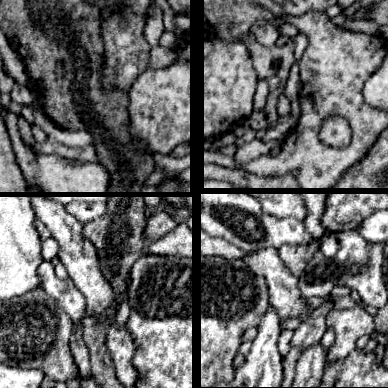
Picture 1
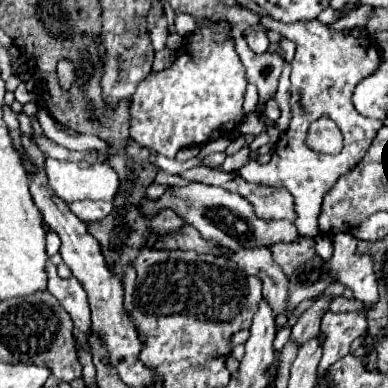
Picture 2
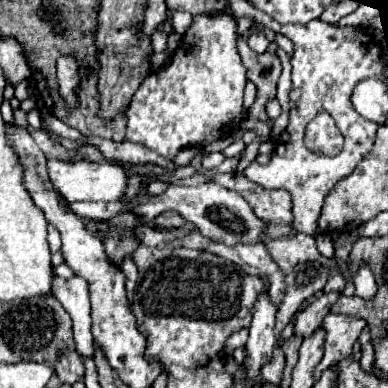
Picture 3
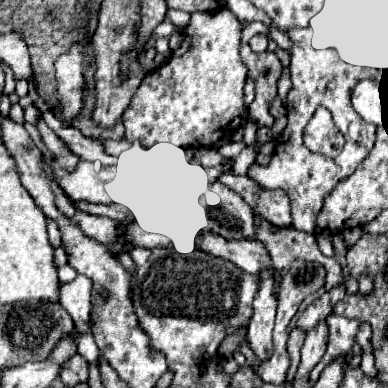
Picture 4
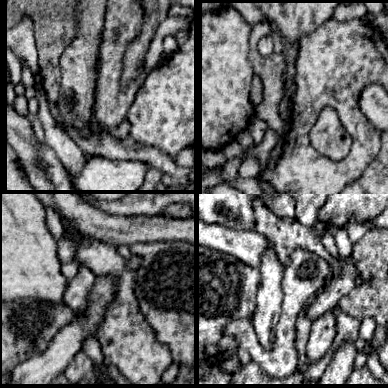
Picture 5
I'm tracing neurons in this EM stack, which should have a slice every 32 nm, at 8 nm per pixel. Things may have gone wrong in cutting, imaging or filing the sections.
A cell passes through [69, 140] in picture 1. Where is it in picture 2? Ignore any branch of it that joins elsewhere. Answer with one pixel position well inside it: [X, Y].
[82, 143]

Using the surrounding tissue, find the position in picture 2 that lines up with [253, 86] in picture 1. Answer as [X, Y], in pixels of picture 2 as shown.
[244, 92]

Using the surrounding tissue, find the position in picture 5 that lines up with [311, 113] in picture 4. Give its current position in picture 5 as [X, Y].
[318, 115]

